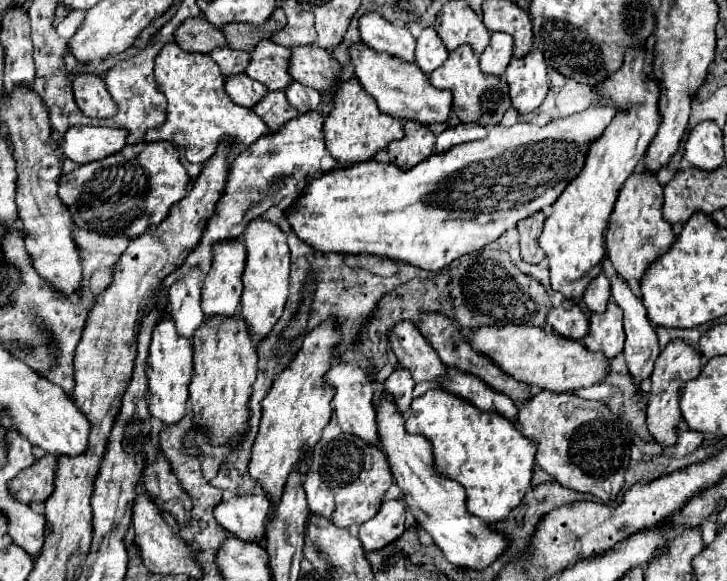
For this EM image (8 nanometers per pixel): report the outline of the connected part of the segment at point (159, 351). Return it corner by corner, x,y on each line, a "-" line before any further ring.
164,318
152,334
150,356
148,356
148,382
150,382
150,412
164,424
176,424
186,416
186,400
188,400
188,384
192,380
194,364
192,364
192,346
188,338
178,336
172,318

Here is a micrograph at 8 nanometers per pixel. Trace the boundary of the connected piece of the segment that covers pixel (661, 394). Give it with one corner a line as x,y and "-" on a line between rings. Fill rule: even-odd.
674,340
670,342
658,356
654,372
652,372
652,390
650,390
650,402
648,402
648,410
646,410
646,424
648,430
652,434
652,438
660,444
660,446
672,446
676,444
676,432
678,426
682,422
682,414
678,408
678,400
682,396
684,386
694,380
700,370
702,370
704,360
700,360
698,352
694,348
690,348
688,344
684,344
682,340

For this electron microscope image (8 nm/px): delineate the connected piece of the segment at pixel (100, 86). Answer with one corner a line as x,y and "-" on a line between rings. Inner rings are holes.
80,74
72,80
72,90
78,108
90,118
112,118
116,114
116,102
112,100
106,84
100,76

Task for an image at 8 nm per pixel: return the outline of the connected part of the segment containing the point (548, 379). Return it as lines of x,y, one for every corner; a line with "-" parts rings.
480,326
470,330
464,338
470,342
474,352
496,362
504,374
540,390
570,394
578,388
600,384
608,370
608,358
604,354
590,352
582,342
556,336
554,332
536,326

